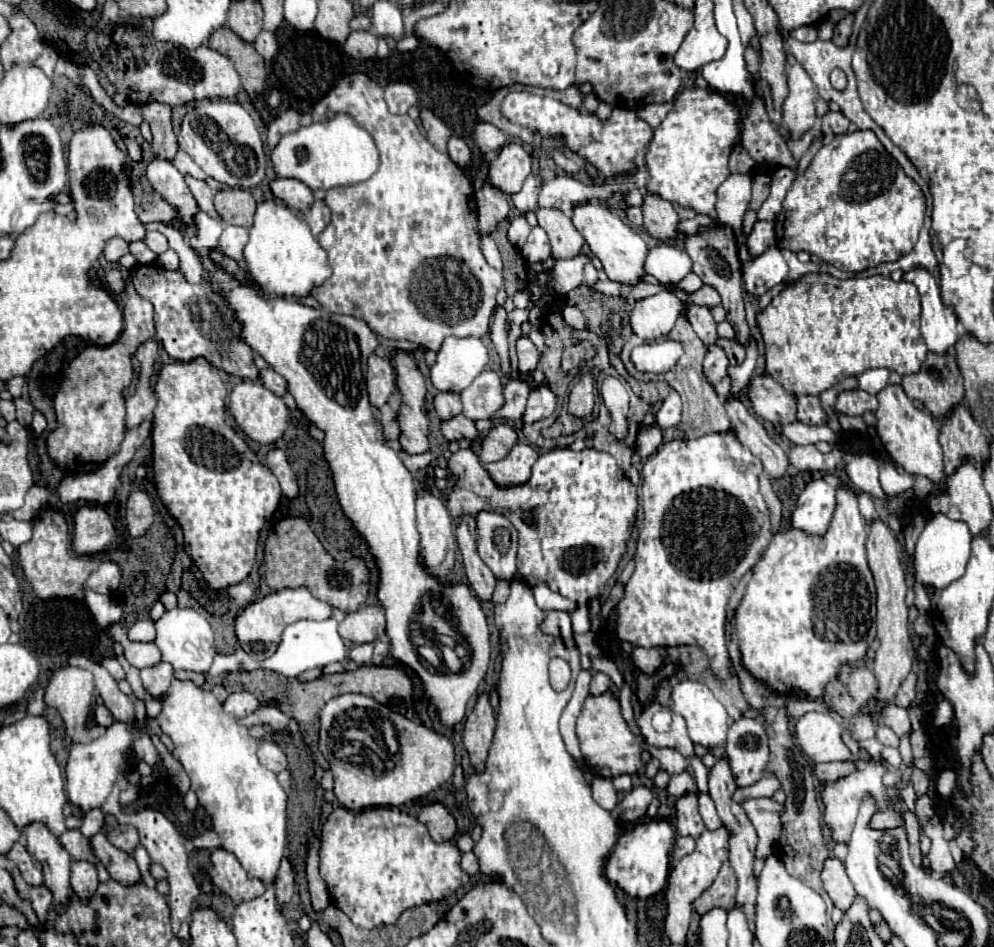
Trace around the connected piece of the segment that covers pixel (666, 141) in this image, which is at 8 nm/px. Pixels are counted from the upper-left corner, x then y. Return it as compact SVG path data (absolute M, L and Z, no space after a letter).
M700 87L684 89L682 93L678 93L678 97L674 99L674 109L666 115L666 119L658 125L658 129L654 129L654 137L652 137L646 157L644 157L648 175L650 175L650 179L646 183L646 191L650 195L658 195L670 203L690 207L696 213L712 215L714 205L716 205L716 189L730 175L728 157L740 137L740 117L742 117L740 101L736 97L730 97L730 95L712 91L712 89L700 89Z

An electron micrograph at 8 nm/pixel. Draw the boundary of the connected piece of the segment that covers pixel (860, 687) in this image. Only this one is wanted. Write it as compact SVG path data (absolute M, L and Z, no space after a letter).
M842 665L838 677L826 685L826 693L822 693L820 701L826 703L838 715L852 719L858 709L876 695L876 679L868 667L852 667Z

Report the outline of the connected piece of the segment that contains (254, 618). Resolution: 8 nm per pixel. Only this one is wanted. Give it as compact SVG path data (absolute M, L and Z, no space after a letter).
M298 587L298 589L280 589L274 591L270 595L266 595L264 599L250 603L238 617L236 617L236 635L238 641L242 645L242 649L252 655L254 659L262 661L266 657L270 657L280 643L282 631L286 625L298 621L298 619L314 619L314 621L324 621L332 615L332 607L328 603L318 601L316 597L312 597L312 593L306 587Z

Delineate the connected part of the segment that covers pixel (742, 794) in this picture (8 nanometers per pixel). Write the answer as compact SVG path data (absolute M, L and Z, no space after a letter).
M766 773L758 783L750 785L750 787L736 789L734 795L732 795L732 799L740 805L740 803L744 803L746 799L754 799L754 797L772 797L778 789L780 789L778 777L774 777L772 773Z

